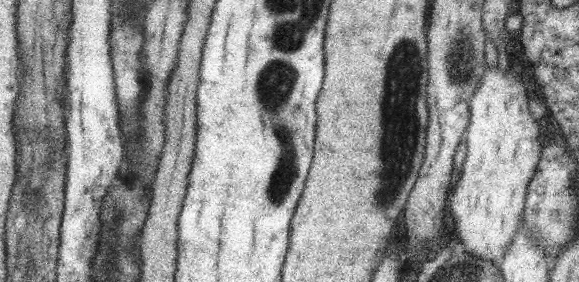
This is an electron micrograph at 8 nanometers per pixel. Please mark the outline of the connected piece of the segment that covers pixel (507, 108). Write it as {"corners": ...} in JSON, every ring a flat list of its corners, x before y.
{"corners":[[488,64,486,71,483,72,480,85,470,97,469,125,464,136,467,144,467,157,460,172,460,179,447,206,451,224,456,228,460,243,464,244,468,253,482,260,497,262,506,255,523,217,527,188,536,172,540,154,542,154,542,140,546,134,544,123,532,117,528,109,529,99,528,90,524,87,520,73,512,72,509,68,504,72,499,65,490,67]]}

